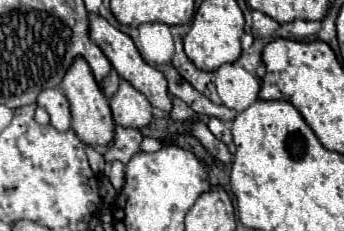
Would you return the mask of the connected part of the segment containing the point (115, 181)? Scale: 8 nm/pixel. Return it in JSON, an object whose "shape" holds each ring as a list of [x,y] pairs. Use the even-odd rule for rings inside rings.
{"shape":[[[112,162],[110,164],[110,170],[108,170],[108,178],[112,182],[112,186],[116,190],[120,190],[124,186],[124,180],[126,180],[126,164],[122,162]]]}

